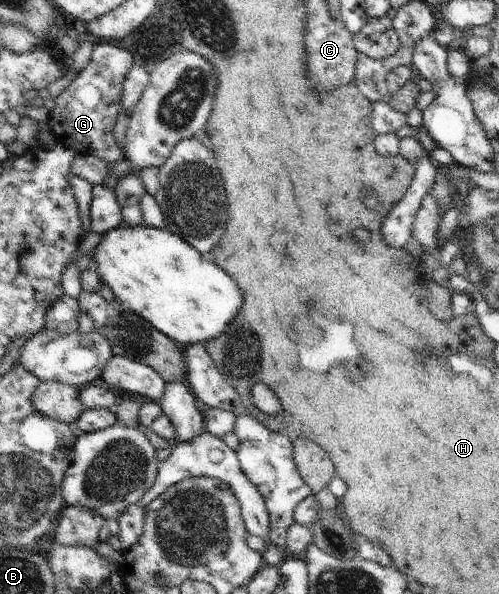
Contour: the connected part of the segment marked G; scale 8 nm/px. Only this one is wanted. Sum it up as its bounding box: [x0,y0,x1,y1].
[47,42,134,162]

